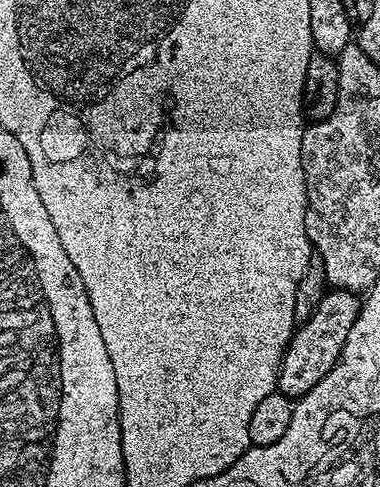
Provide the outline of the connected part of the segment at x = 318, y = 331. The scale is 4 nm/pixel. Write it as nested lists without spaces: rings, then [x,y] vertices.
[[[328,289],[321,304],[317,304],[317,312],[313,312],[309,320],[298,323],[294,336],[285,348],[279,365],[278,393],[292,400],[301,399],[326,376],[329,368],[337,364],[353,324],[357,324],[360,305],[361,298],[356,291]]]

